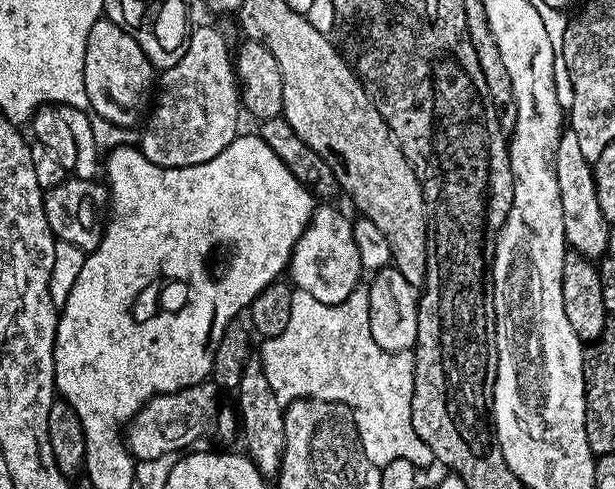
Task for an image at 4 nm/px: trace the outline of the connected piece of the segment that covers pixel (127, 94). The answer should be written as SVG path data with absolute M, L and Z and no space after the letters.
M101 18L98 22L94 22L90 36L86 38L84 89L88 95L91 111L99 119L116 124L125 130L131 129L131 124L141 123L153 99L154 65L152 61L140 49L136 39L113 20Z

